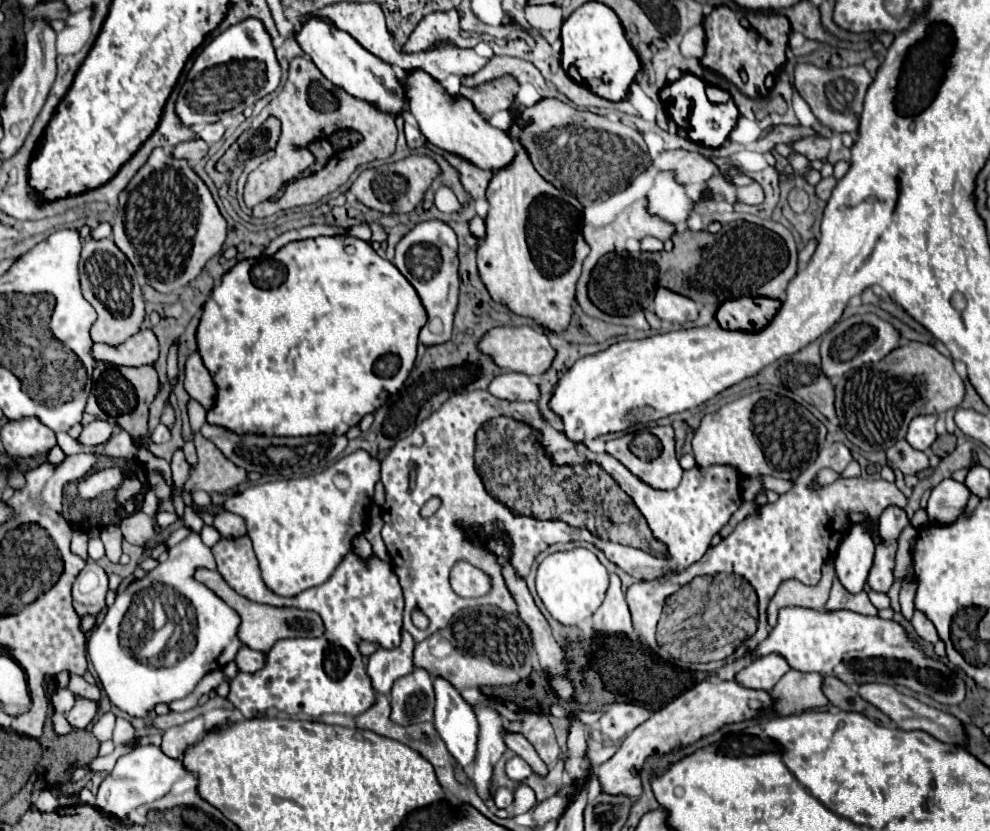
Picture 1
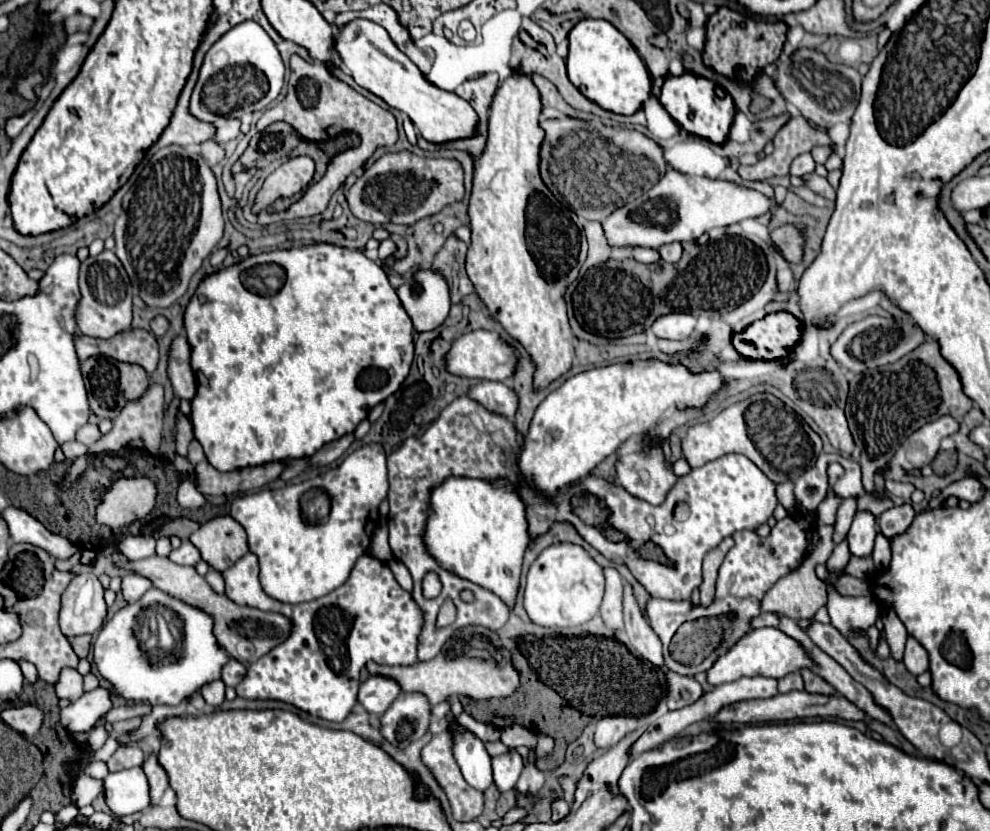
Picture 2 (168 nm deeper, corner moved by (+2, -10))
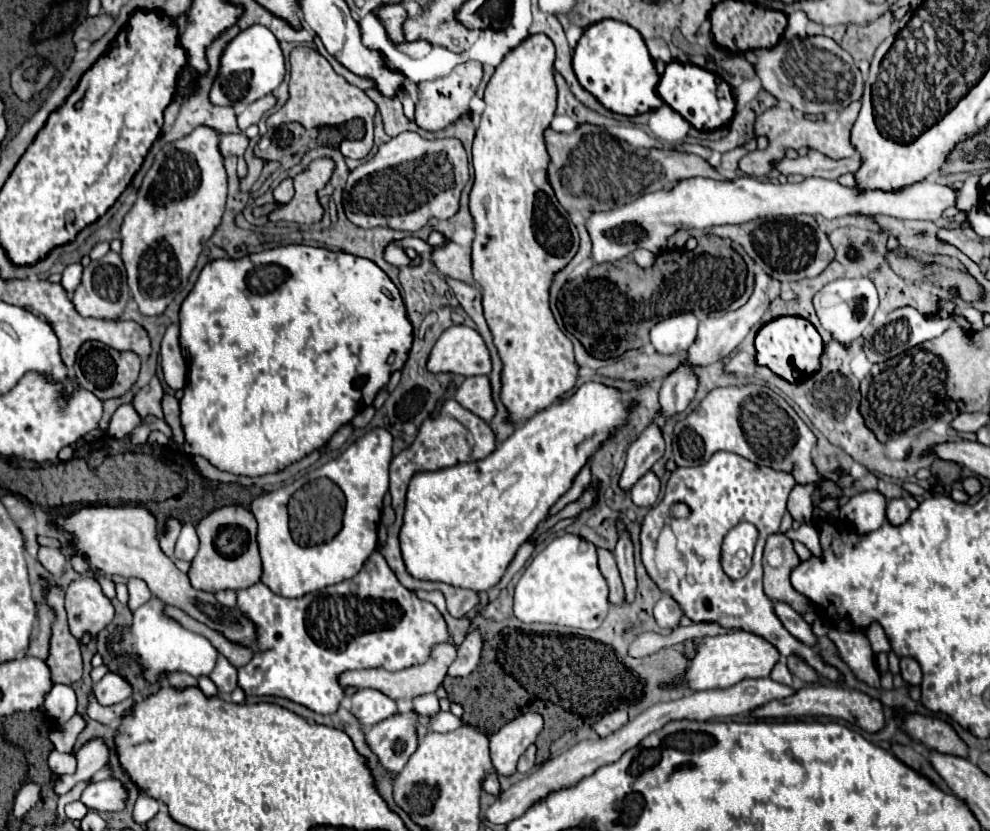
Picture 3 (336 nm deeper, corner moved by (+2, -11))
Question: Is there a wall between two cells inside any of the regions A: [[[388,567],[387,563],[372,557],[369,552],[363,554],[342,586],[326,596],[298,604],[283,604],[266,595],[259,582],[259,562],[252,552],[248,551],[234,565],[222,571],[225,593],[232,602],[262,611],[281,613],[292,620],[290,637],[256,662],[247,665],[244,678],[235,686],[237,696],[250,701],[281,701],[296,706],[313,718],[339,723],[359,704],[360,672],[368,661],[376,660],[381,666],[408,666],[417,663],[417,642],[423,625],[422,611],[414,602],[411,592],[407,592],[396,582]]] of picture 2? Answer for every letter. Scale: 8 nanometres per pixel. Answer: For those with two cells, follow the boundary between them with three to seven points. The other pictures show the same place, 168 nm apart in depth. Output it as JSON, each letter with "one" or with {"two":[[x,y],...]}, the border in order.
{"A":"one"}

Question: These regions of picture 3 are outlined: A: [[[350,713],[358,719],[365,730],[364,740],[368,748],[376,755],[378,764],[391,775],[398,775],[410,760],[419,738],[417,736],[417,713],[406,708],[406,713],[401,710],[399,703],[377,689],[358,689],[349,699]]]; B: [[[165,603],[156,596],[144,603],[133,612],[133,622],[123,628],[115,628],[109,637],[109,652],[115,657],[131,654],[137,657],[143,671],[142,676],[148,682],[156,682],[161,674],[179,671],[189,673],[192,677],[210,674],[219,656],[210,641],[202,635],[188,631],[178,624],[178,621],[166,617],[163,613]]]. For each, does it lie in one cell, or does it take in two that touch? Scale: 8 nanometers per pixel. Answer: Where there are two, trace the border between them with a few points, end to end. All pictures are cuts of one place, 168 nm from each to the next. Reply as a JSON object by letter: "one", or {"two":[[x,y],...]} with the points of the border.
{"A":{"two":[[400,710],[382,720],[364,729]]},"B":"one"}

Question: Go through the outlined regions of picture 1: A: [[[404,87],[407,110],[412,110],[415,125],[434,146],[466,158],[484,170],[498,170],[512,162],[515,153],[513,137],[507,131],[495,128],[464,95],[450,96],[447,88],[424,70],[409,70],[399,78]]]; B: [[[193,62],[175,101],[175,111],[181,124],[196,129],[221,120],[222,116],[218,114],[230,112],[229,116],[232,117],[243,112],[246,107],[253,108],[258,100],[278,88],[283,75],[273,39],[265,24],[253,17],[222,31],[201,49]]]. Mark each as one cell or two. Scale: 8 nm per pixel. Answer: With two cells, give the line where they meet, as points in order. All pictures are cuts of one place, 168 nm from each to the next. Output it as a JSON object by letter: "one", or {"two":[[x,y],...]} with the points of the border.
{"A":"one","B":"one"}

